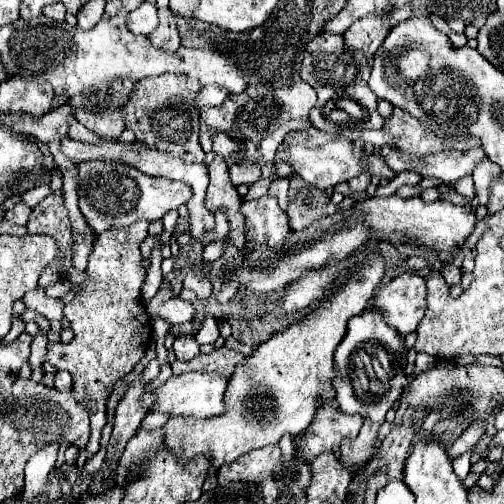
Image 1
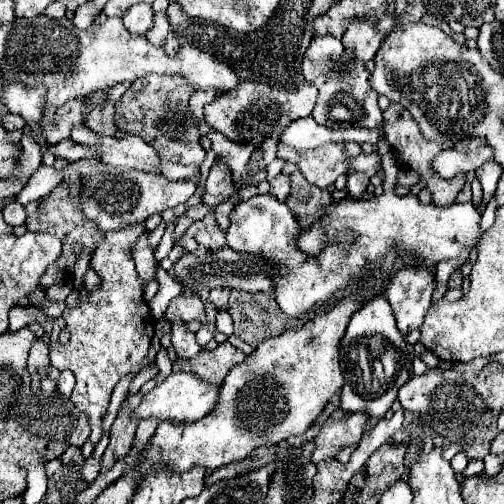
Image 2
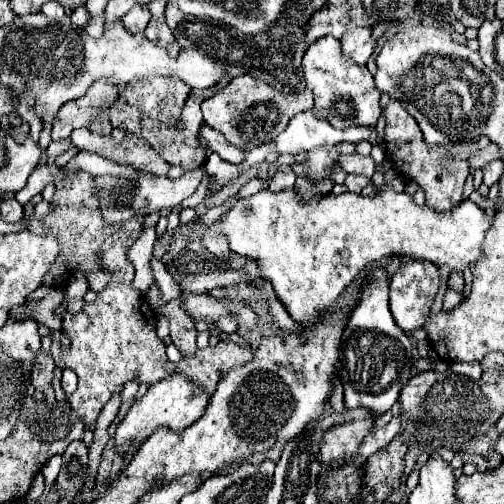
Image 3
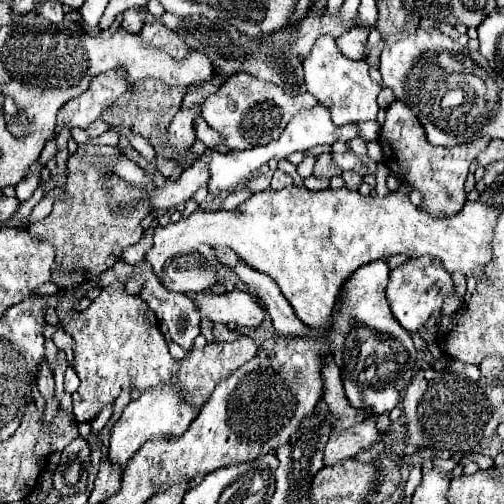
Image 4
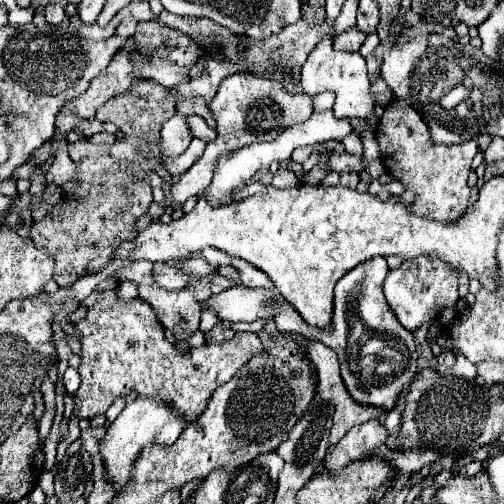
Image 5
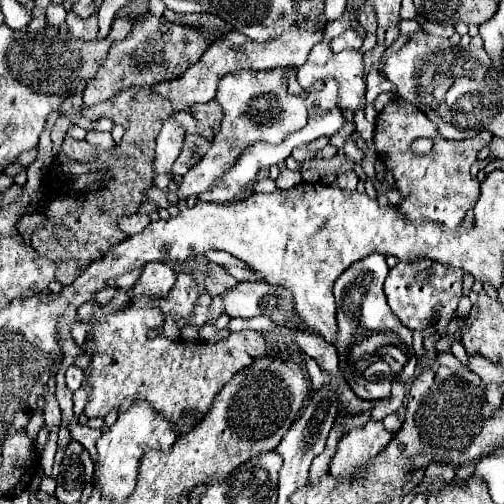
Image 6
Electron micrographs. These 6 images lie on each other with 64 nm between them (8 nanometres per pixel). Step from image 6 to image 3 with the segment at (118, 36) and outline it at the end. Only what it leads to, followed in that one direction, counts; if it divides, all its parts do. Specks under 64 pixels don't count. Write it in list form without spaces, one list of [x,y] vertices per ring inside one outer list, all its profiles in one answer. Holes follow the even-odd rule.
[[[136,4],[136,6],[122,18],[122,22],[124,22],[126,30],[132,32],[132,34],[144,32],[144,28],[146,28],[148,22],[150,22],[150,10],[148,10],[148,6]]]

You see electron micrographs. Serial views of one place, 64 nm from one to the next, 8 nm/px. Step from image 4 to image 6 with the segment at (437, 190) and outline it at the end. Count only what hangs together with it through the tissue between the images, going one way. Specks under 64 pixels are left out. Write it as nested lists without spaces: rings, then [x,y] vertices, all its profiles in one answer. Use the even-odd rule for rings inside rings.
[[[394,98],[390,104],[386,104],[376,120],[374,144],[394,176],[398,192],[404,196],[400,210],[408,220],[432,220],[448,230],[456,230],[460,226],[466,212],[478,200],[478,180],[472,180],[470,166],[474,164],[478,150],[484,148],[482,140],[484,146],[488,146],[492,134],[480,132],[468,140],[444,140],[440,138],[436,126],[408,100]],[[412,136],[432,138],[434,148],[424,156],[414,154],[410,148],[414,140]]]

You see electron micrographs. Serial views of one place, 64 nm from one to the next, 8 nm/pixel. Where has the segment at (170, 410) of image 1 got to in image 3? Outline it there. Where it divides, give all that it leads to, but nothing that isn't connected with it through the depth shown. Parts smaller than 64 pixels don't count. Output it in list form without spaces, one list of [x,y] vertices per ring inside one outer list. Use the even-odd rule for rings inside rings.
[[[172,374],[172,376],[164,378],[162,382],[150,386],[150,390],[140,400],[136,400],[134,406],[128,410],[126,418],[120,422],[120,426],[116,430],[116,436],[114,436],[116,446],[124,448],[128,452],[128,450],[132,450],[132,446],[138,438],[150,436],[160,426],[172,428],[176,432],[188,428],[204,414],[204,408],[208,406],[210,396],[212,394],[204,392],[204,388],[196,388],[196,384],[192,386],[192,380],[186,380],[186,376]]]

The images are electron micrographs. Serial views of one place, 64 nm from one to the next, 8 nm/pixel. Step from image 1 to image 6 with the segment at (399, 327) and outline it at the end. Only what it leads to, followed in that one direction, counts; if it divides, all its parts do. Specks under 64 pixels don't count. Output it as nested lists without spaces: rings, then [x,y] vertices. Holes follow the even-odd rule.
[[[416,258],[410,262],[398,262],[384,284],[384,292],[392,312],[400,318],[400,322],[410,330],[424,330],[434,324],[440,314],[456,312],[458,300],[462,298],[462,270],[454,270],[452,266],[444,266],[442,262],[434,262],[428,258]]]

